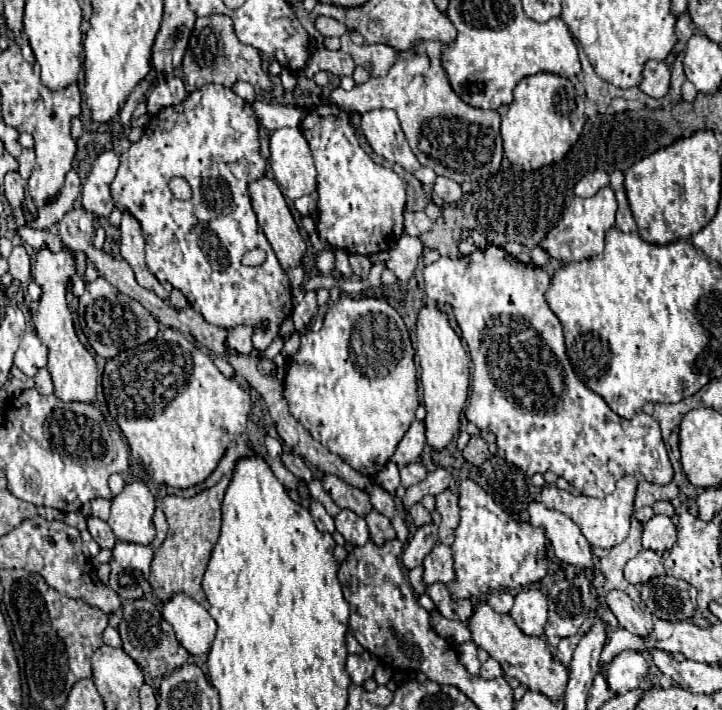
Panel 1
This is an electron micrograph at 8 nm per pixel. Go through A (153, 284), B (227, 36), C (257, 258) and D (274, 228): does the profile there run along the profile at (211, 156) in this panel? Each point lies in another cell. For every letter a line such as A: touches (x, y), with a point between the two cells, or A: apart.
A: touches (145, 244)
B: touches (208, 84)
C: touches (251, 250)
D: touches (260, 226)

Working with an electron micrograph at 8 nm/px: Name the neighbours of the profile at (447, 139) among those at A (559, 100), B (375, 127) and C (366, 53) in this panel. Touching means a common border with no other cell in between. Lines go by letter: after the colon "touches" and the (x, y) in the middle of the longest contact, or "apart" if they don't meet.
A: touches (501, 138)
B: touches (404, 134)
C: touches (388, 70)

